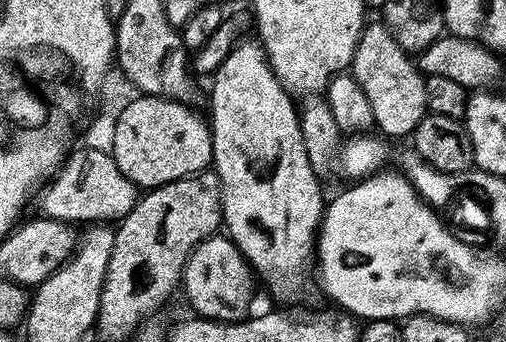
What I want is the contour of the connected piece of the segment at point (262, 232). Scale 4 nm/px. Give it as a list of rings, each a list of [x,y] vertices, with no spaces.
[[[239,42],[238,46],[228,53],[228,57],[212,76],[214,88],[210,91],[210,115],[208,122],[210,124],[210,136],[214,146],[214,157],[212,160],[212,170],[220,177],[222,182],[222,227],[227,231],[229,242],[236,244],[238,252],[242,258],[250,264],[253,274],[266,278],[266,283],[270,286],[270,291],[279,299],[282,305],[298,305],[306,295],[306,279],[302,274],[306,271],[306,262],[311,262],[312,256],[316,251],[316,236],[322,225],[324,214],[324,199],[322,203],[322,187],[320,177],[308,165],[308,153],[304,150],[304,137],[300,133],[300,121],[298,120],[298,111],[296,110],[295,100],[280,85],[280,81],[274,75],[270,63],[266,60],[266,50],[262,48],[261,42],[254,43]]]

